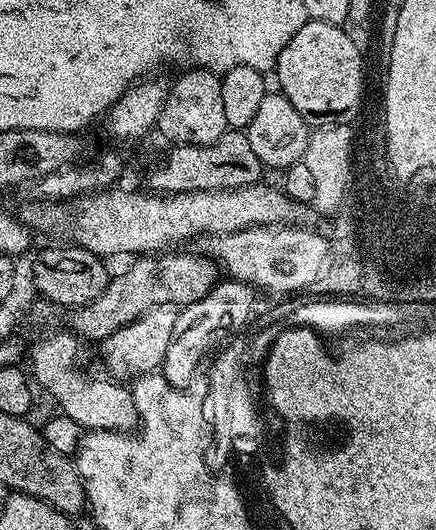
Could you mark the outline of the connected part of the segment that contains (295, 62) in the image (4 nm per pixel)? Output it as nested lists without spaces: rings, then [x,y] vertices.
[[[316,19],[308,21],[293,33],[293,41],[281,49],[281,57],[275,62],[274,74],[279,74],[278,90],[291,102],[293,109],[301,113],[308,124],[315,127],[334,127],[339,123],[350,124],[359,115],[359,106],[365,94],[365,60],[360,49],[338,23],[326,23]]]

